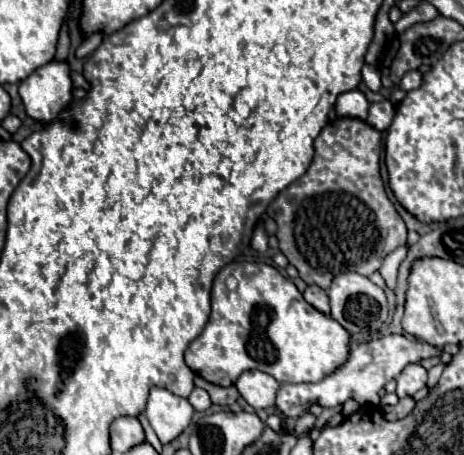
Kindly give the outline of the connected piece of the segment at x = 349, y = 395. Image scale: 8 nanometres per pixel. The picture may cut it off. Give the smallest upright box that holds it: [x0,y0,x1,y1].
[276,335,442,417]

